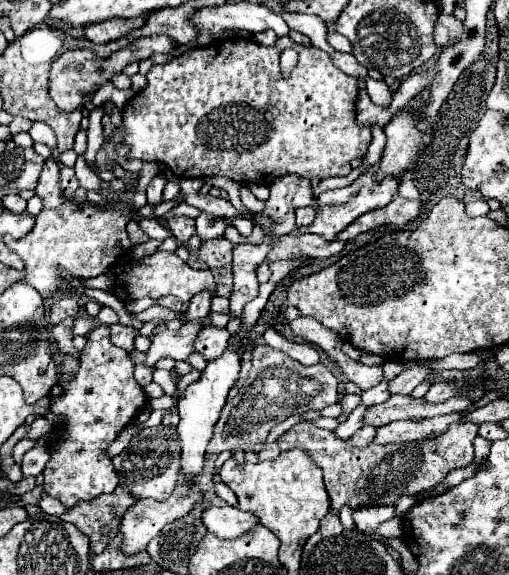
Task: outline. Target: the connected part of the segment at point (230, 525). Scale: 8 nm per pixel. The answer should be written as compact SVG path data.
M207 507L203 511L203 525L209 533L223 537L223 539L235 539L247 531L251 531L253 525L257 525L257 517L253 513L241 511L237 507Z

